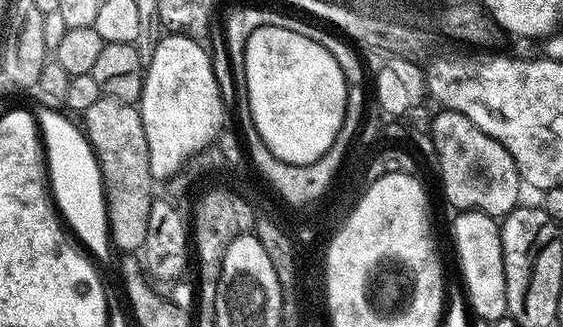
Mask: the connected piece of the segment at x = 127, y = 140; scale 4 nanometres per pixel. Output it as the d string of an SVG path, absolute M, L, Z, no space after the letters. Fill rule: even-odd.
M101 95L90 109L83 111L82 119L82 130L100 166L111 246L115 250L117 247L120 251L128 251L124 253L139 252L146 241L150 205L154 198L150 149L146 145L146 129L142 125L140 108L135 103Z

